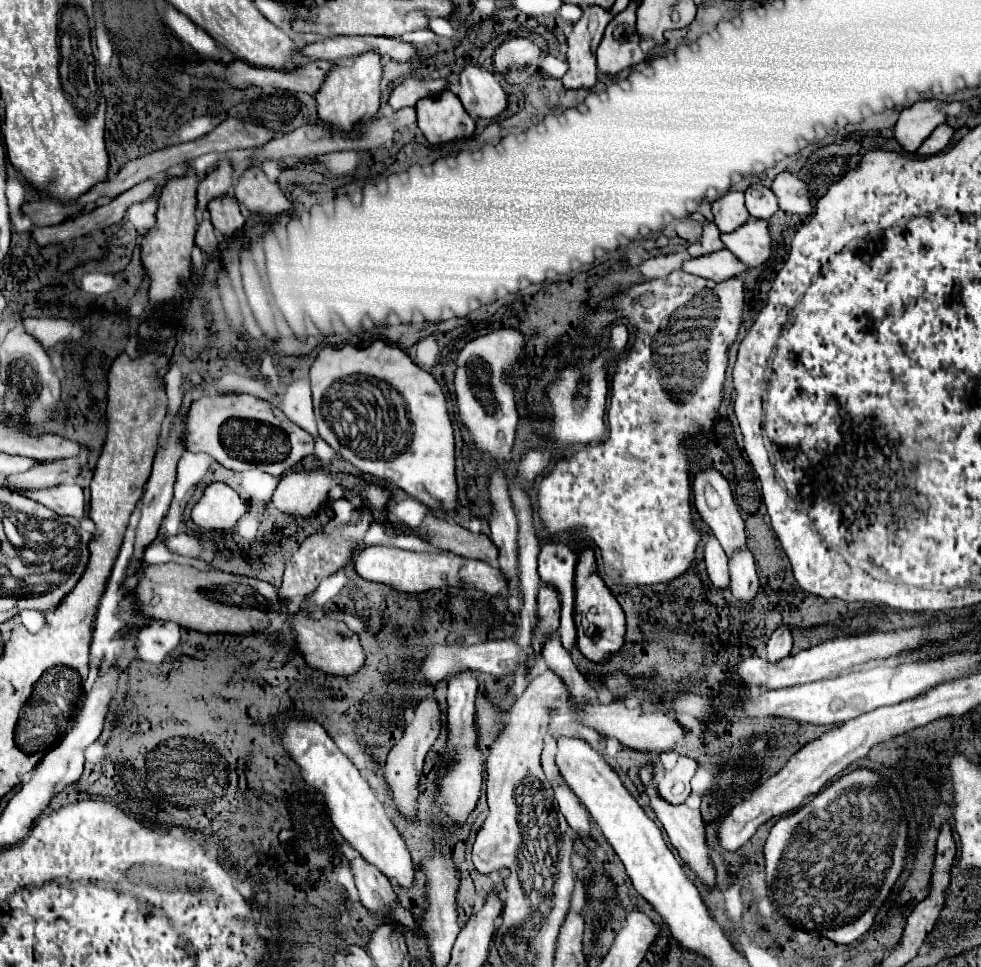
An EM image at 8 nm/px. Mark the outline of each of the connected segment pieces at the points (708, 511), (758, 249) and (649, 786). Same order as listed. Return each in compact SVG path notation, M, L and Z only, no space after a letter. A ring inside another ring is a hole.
M706 467L702 471L696 471L694 479L692 479L692 493L694 493L694 505L700 513L700 517L710 525L712 533L720 541L726 555L732 555L736 549L746 545L746 533L744 533L744 521L740 517L740 509L734 503L734 497L732 497L726 477L720 475L718 469Z
M750 217L742 227L722 235L722 243L748 267L756 267L770 257L768 223Z
M646 763L646 765L640 767L640 781L642 781L642 785L644 785L644 793L648 793L648 797L650 797L650 807L652 807L652 811L656 813L658 821L662 823L662 827L664 827L664 831L666 831L670 843L676 847L676 851L680 853L680 857L698 873L698 877L702 877L704 883L706 883L708 887L712 887L716 873L714 873L714 867L712 867L710 857L708 857L704 821L702 821L702 817L700 817L700 811L694 811L694 809L690 809L690 807L684 805L684 803L672 805L672 803L668 803L668 801L664 801L664 799L660 797L658 789L656 789L656 783L654 783L654 765L652 765L652 763Z

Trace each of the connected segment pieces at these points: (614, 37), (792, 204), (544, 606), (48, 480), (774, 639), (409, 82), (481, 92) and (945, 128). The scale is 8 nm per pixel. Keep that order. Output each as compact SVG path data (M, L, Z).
M630 3L618 17L614 17L598 47L598 69L606 75L616 75L628 67L644 61L640 49L640 35L636 33L636 5Z
M780 173L772 183L772 191L778 197L778 205L782 211L796 213L796 215L810 213L812 205L810 205L806 183L794 177L792 173Z
M542 585L538 591L538 613L540 613L540 627L532 637L532 647L540 653L542 641L546 635L558 629L560 625L560 593L552 585Z
M66 459L66 461L52 461L52 463L40 463L34 469L20 473L20 475L10 475L6 487L10 491L16 489L44 489L44 487L54 487L64 483L64 479L76 477L80 471L80 461L78 459Z
M780 625L772 637L768 639L768 645L766 645L766 659L768 661L778 661L778 659L784 659L790 655L790 649L792 649L792 631L788 625Z
M404 79L390 95L388 103L394 111L404 109L404 107L412 107L416 105L420 99L430 97L430 95L438 95L442 91L448 89L448 83L438 79L438 81L420 81L420 79Z
M468 65L460 73L458 99L474 119L498 119L508 107L508 95L498 79L478 65Z
M948 123L940 125L940 127L930 135L930 139L920 145L918 153L920 153L920 155L936 155L936 153L940 153L940 151L950 143L952 135L954 135L954 127L952 127L952 125L948 125Z

